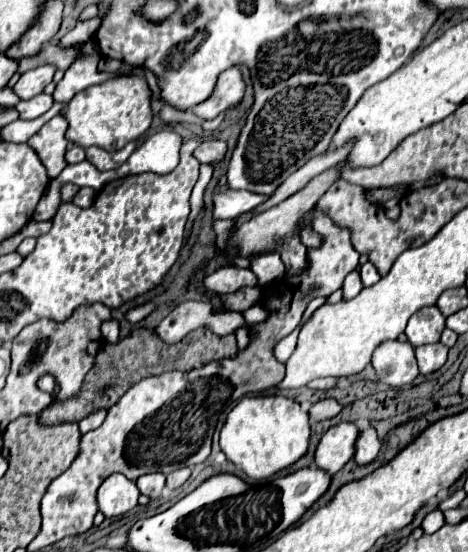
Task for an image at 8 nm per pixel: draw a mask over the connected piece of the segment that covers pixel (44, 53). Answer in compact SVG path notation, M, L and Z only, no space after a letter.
M50 43L50 45L44 45L36 55L32 57L22 57L20 63L18 63L18 73L24 73L24 71L30 71L32 67L38 67L38 65L54 65L56 67L56 73L54 73L54 83L58 83L64 75L64 71L70 67L70 59L66 59L66 49L60 49L56 43Z

